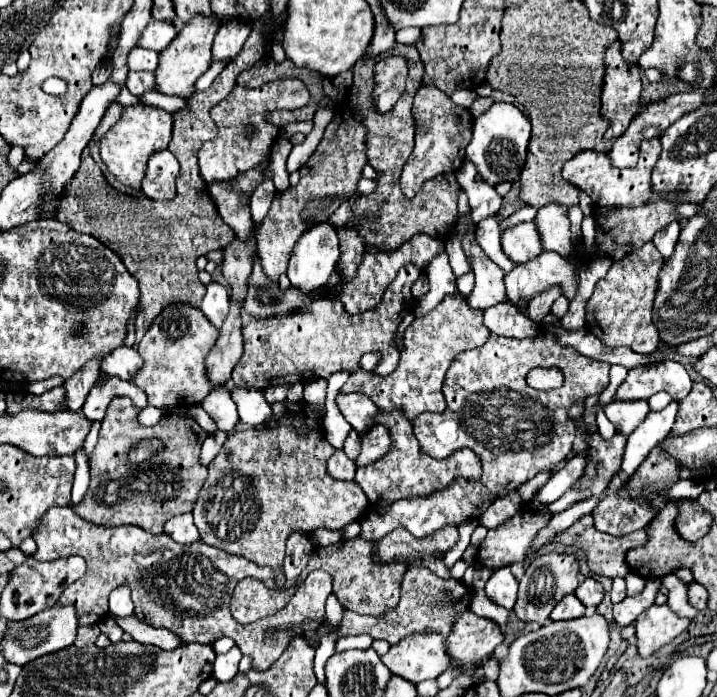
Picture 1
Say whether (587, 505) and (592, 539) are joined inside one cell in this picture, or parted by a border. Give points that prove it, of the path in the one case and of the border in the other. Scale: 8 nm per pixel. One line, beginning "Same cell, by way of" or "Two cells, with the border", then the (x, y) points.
Two cells, with the border (547, 542), (548, 537), (554, 535), (556, 531), (566, 530), (579, 518), (592, 514)

